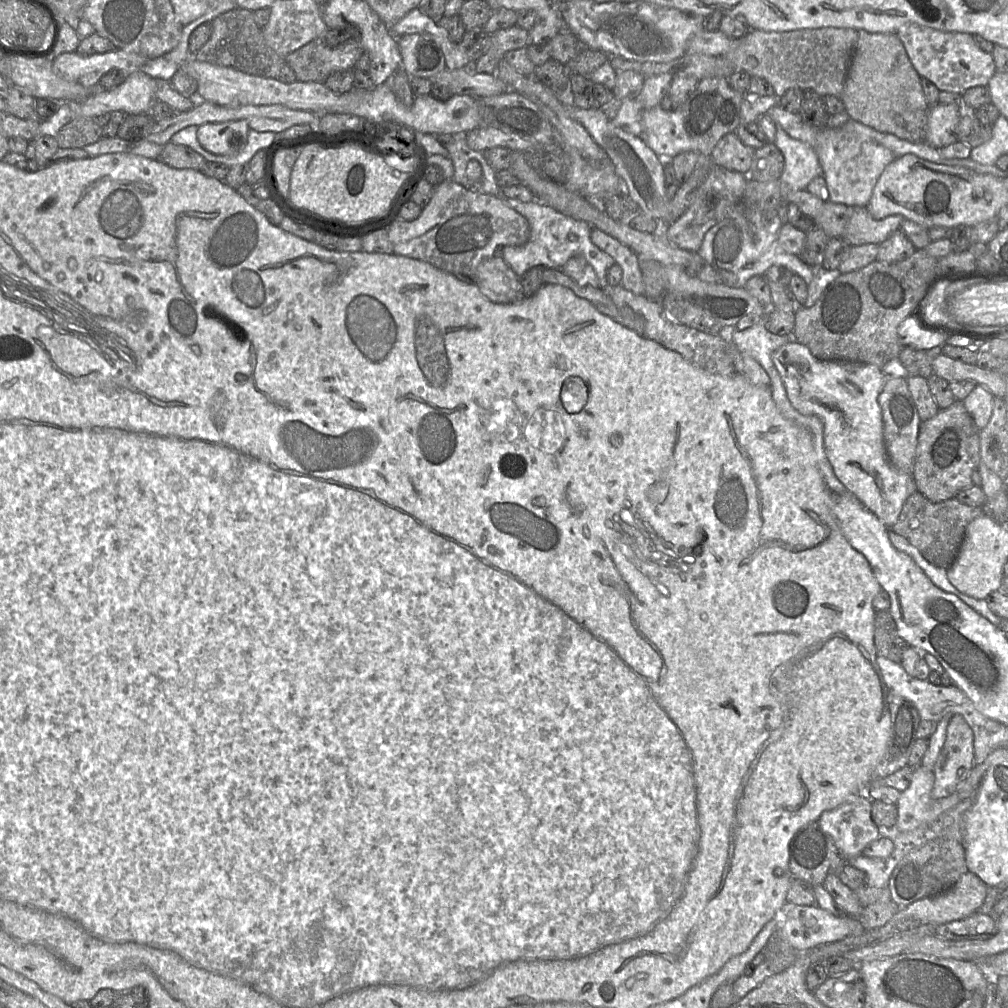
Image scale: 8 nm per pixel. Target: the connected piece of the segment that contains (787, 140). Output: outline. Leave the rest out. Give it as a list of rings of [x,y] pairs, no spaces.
[[[776,124],[773,144],[784,157],[784,170],[779,183],[781,197],[787,207],[787,194],[807,189],[815,177],[822,176],[822,168],[815,150],[809,144],[790,137],[780,124]]]

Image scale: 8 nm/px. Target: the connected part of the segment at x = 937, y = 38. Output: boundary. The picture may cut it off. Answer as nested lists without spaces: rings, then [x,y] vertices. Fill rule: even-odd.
[[[908,24],[896,32],[903,43],[907,55],[921,78],[933,83],[939,91],[958,93],[985,86],[996,73],[991,53],[981,50],[972,34],[965,32],[946,32],[933,28]]]

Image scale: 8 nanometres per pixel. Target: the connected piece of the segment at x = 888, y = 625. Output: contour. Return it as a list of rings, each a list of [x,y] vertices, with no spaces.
[[[887,610],[875,612],[874,645],[877,656],[902,663],[903,652],[909,645],[899,635],[896,623]]]

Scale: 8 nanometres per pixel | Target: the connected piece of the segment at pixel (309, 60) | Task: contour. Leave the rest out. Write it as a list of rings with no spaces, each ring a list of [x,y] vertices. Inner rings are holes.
[[[324,34],[285,58],[300,82],[324,82],[333,72],[354,69],[364,50],[360,42],[350,40],[346,44],[329,48],[324,43]]]

